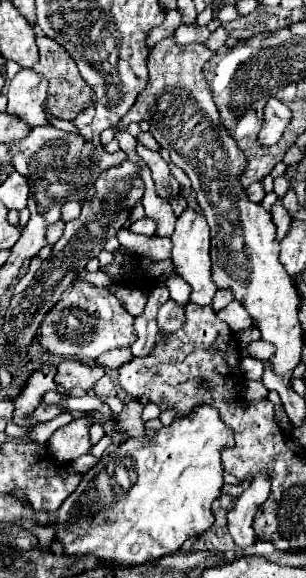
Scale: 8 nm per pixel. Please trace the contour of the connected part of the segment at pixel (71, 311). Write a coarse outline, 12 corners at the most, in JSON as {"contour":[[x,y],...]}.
{"contour":[[78,280],[44,316],[52,356],[94,362],[130,348],[134,316]]}

